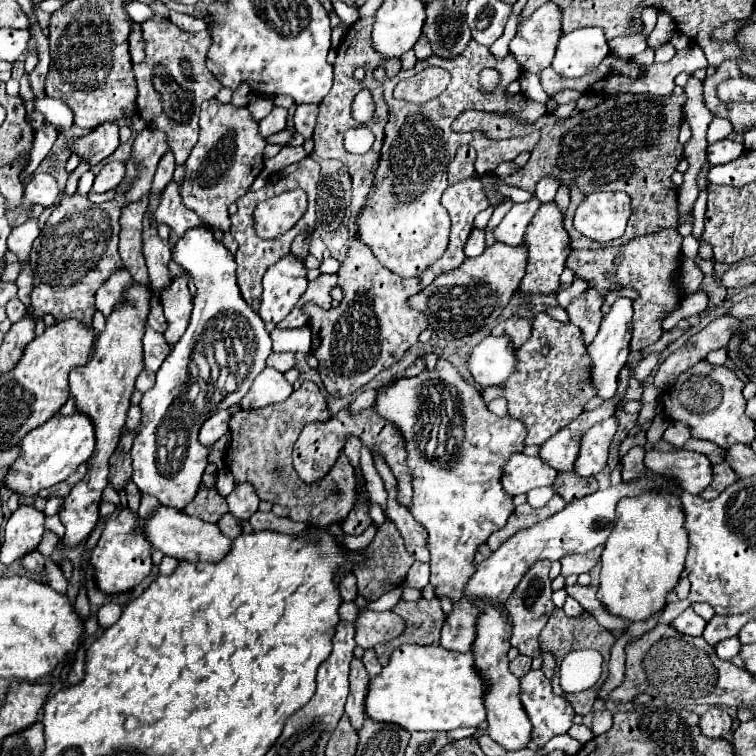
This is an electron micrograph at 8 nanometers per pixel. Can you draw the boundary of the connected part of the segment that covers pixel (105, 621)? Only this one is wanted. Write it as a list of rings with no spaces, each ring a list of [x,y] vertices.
[[[107,602],[107,604],[103,604],[97,612],[95,612],[95,616],[97,616],[97,622],[99,622],[99,628],[109,628],[111,624],[115,624],[117,620],[119,620],[119,616],[121,616],[121,606],[119,604],[113,604],[113,602]]]

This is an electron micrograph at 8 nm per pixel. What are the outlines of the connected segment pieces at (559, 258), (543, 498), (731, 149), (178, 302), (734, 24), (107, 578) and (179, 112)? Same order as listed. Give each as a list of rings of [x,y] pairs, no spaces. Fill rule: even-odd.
[[[555,202],[541,204],[537,214],[533,216],[527,232],[525,232],[525,244],[529,246],[529,258],[527,258],[527,272],[519,284],[519,288],[525,294],[549,294],[557,292],[559,288],[559,276],[565,270],[565,260],[571,252],[571,240],[567,230],[563,228],[563,212]]]
[[[533,488],[531,492],[527,492],[527,502],[533,506],[533,508],[541,508],[549,502],[549,488]]]
[[[725,138],[725,140],[713,142],[713,144],[707,146],[707,158],[709,158],[709,162],[711,162],[713,166],[717,166],[717,164],[727,164],[727,162],[735,160],[737,156],[741,156],[743,150],[745,150],[745,148],[743,148],[741,142],[735,142],[735,140]]]
[[[185,274],[179,276],[179,280],[173,280],[169,292],[165,292],[165,296],[161,296],[161,304],[165,310],[165,318],[167,318],[165,340],[169,346],[173,346],[183,336],[183,332],[189,324],[191,308],[193,308]]]
[[[728,21],[723,24],[720,28],[713,31],[713,38],[719,39],[720,41],[730,41],[736,33],[738,28],[743,26],[744,21]]]
[[[127,508],[121,510],[119,516],[105,526],[97,546],[91,550],[91,566],[95,572],[95,584],[107,596],[135,588],[137,584],[141,584],[141,580],[149,574],[153,566],[151,546],[149,542],[145,542],[145,538],[139,532],[135,532],[135,522],[137,522],[135,512]]]
[[[155,16],[141,26],[147,56],[141,64],[133,66],[139,90],[137,110],[149,128],[167,134],[167,144],[175,154],[175,162],[177,166],[183,166],[199,136],[201,102],[213,98],[223,88],[221,82],[205,66],[205,58],[211,48],[211,34],[207,30],[195,34],[185,32],[161,16]],[[183,62],[189,64],[191,76],[185,76]]]

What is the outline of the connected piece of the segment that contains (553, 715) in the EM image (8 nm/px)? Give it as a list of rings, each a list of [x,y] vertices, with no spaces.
[[[529,670],[523,678],[521,678],[521,702],[529,714],[529,720],[533,724],[533,742],[537,746],[545,746],[553,736],[565,734],[571,726],[573,726],[573,718],[575,718],[575,710],[573,706],[563,698],[563,696],[555,696],[551,682],[543,676],[541,670]]]

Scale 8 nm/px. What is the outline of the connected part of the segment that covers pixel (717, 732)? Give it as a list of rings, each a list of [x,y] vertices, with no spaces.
[[[711,706],[699,720],[701,732],[711,738],[721,738],[723,734],[727,734],[731,730],[731,724],[733,724],[731,716],[717,706]]]

